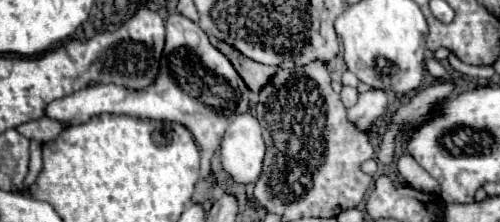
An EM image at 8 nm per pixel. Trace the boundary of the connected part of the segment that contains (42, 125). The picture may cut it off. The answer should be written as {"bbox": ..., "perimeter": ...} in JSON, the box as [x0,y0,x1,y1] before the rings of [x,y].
{"bbox":[18,117,70,143],"perimeter":[[[42,117],[30,123],[24,123],[18,127],[18,133],[22,133],[28,139],[36,139],[40,143],[48,143],[52,139],[56,139],[64,129],[68,129],[70,125],[62,123],[62,121],[54,121],[50,117]]]}

